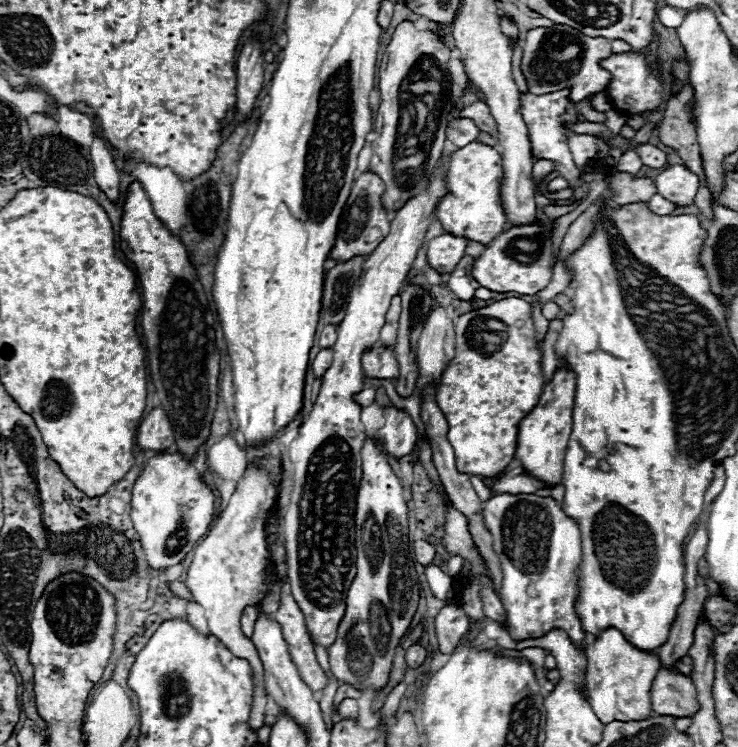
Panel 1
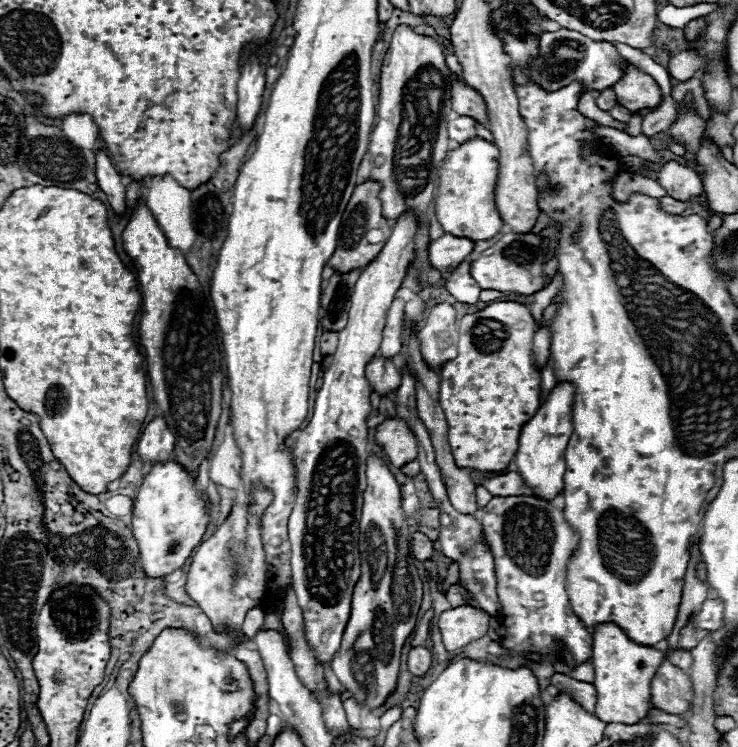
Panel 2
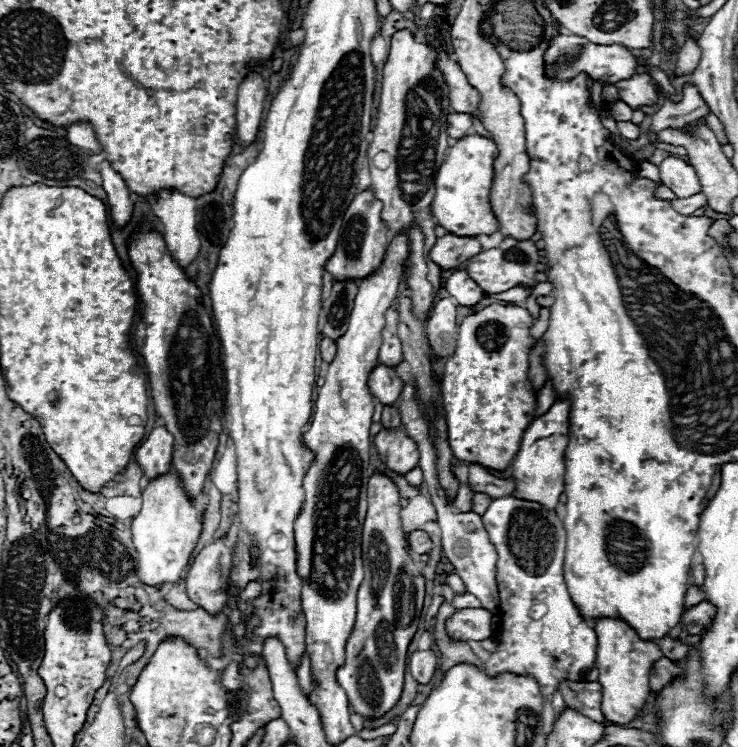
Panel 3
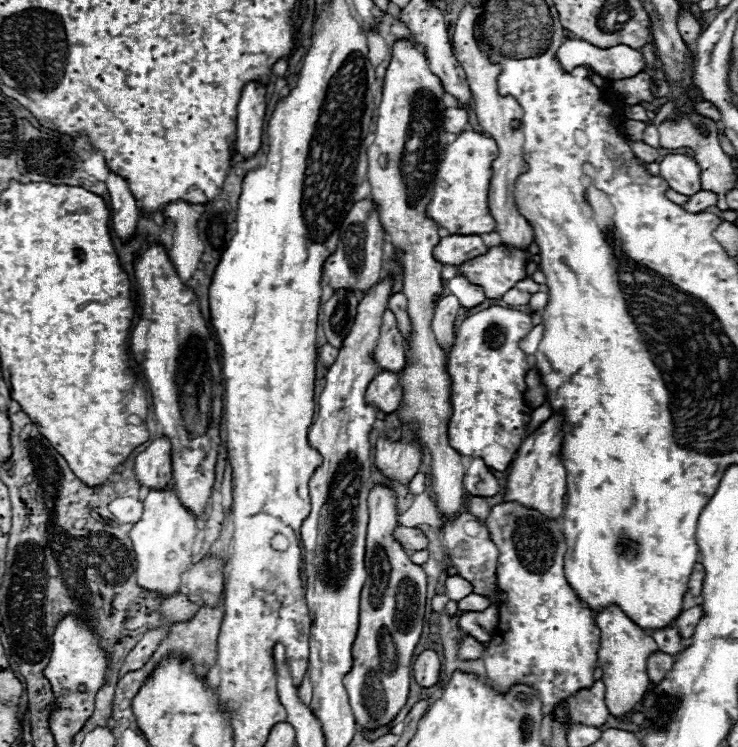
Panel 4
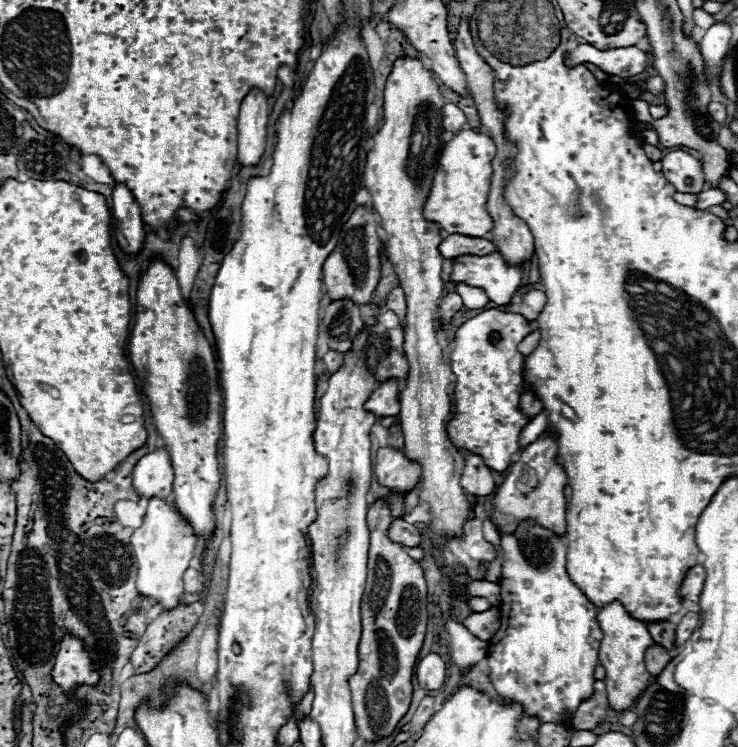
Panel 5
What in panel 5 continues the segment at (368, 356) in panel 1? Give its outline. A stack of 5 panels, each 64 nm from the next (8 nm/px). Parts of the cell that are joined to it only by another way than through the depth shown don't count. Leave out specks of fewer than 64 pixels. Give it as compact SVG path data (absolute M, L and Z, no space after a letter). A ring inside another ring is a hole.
M388 380L386 384L380 384L370 400L364 404L366 410L370 410L376 418L386 418L386 416L398 416L400 412L400 388L396 380Z

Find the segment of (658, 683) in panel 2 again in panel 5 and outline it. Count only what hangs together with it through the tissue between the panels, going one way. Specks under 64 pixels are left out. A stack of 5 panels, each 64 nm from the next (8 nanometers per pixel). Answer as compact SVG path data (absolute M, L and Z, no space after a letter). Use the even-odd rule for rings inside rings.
M654 644L652 648L648 648L648 652L646 652L646 656L644 656L644 662L646 662L648 672L650 672L652 676L658 676L658 674L666 668L666 664L670 662L668 650L666 650L664 646L660 646L660 644Z

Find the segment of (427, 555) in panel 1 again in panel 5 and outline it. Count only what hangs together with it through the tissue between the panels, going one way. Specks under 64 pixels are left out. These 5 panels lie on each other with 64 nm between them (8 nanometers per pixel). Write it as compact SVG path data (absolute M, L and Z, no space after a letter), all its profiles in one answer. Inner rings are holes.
M394 518L390 528L388 528L388 538L392 542L398 542L402 546L418 546L420 544L420 530L408 522L404 522L402 518Z

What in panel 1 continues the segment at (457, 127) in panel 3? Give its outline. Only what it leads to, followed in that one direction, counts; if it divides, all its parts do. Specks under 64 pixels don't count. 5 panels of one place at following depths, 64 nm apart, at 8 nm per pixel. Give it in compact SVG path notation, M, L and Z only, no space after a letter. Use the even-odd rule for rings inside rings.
M468 118L452 120L448 126L448 140L452 144L456 144L458 148L474 142L478 138L478 134L480 134L478 126L474 124L474 120L468 120Z

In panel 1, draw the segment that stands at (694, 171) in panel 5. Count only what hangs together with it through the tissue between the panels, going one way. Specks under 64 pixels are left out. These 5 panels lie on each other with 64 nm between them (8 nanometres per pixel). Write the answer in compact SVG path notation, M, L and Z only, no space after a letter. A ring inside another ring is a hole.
M670 164L666 166L656 178L656 188L658 194L664 196L666 200L678 204L678 206L688 206L694 202L694 196L698 192L700 180L694 172L690 172L682 164Z

